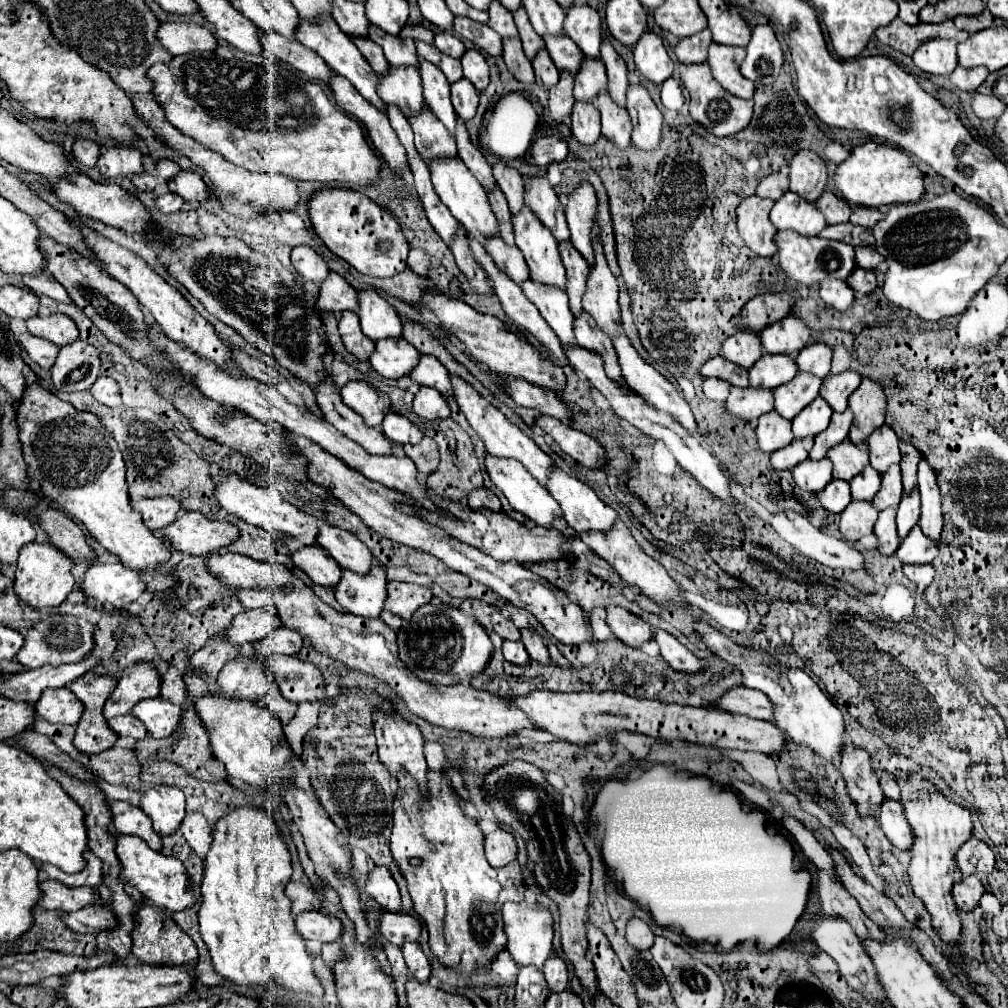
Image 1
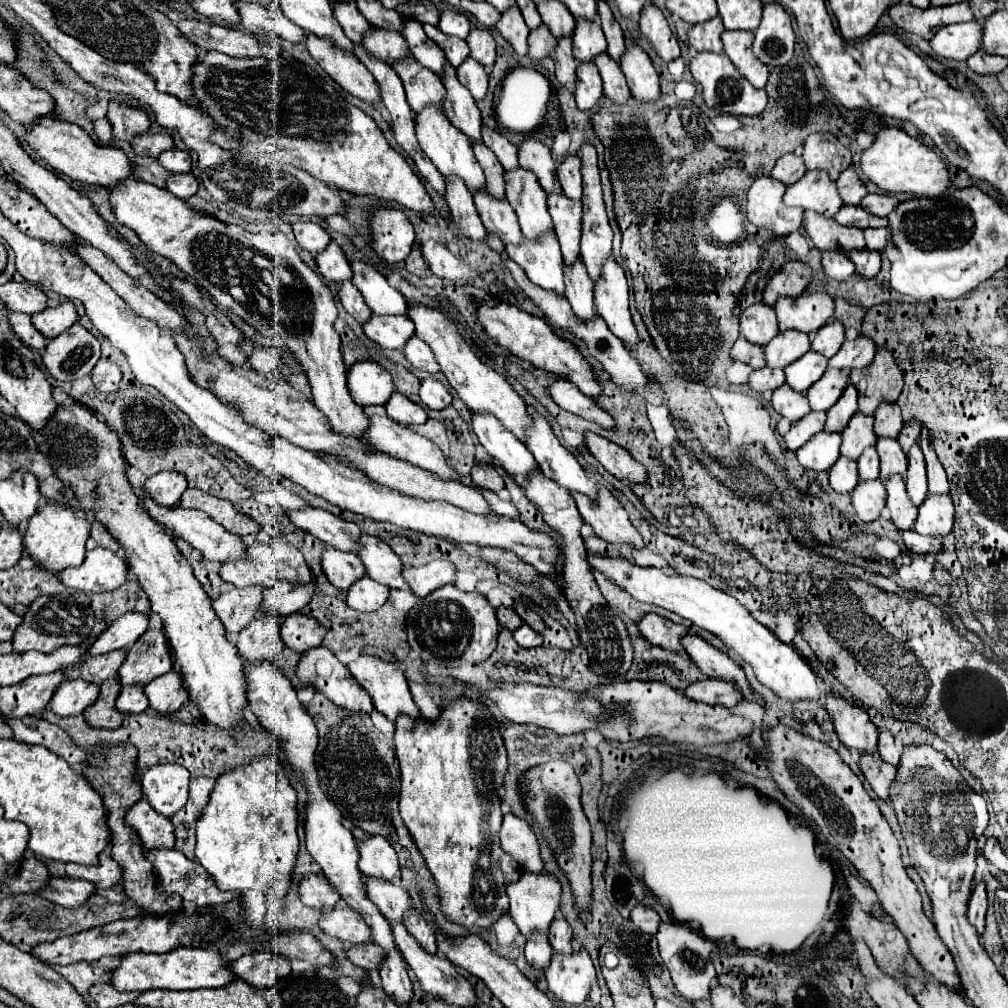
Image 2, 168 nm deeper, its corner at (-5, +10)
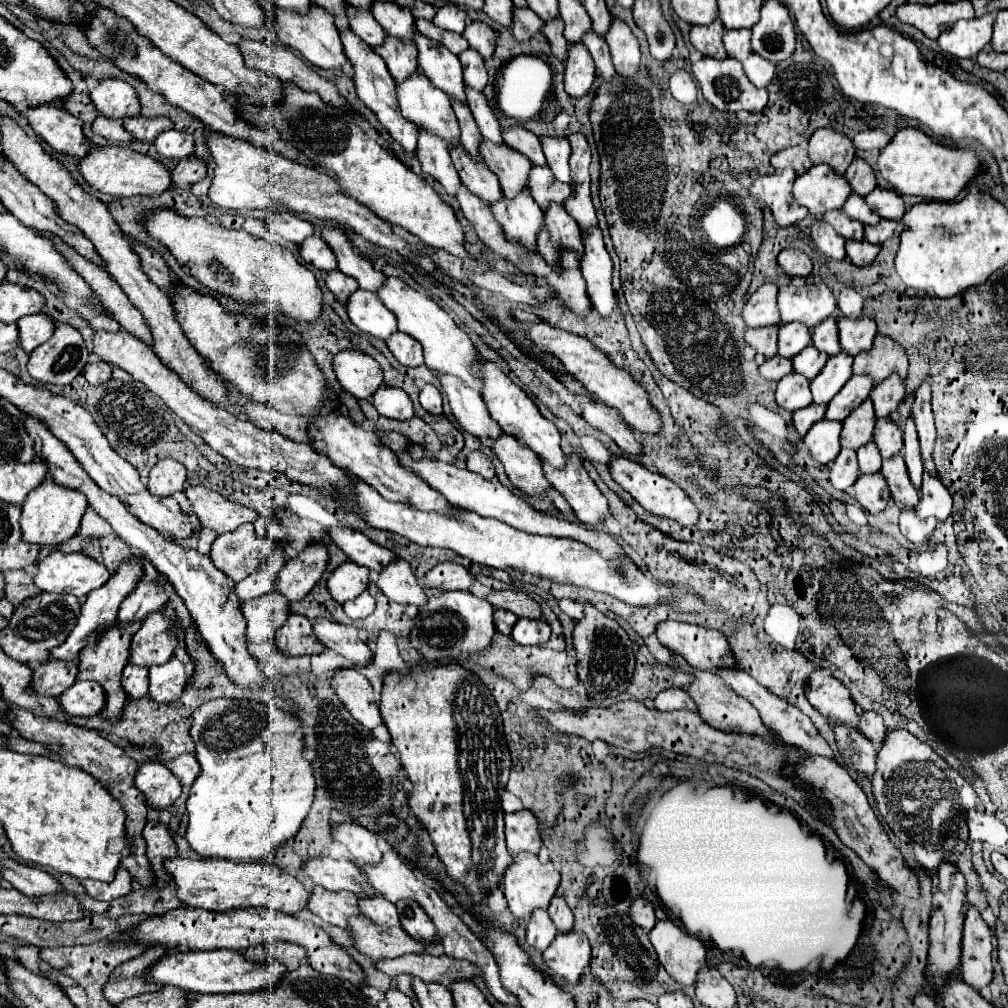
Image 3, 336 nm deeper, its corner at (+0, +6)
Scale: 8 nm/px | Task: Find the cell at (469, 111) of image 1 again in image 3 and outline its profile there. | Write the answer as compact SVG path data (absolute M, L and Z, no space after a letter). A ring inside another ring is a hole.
M466 49L466 51L462 51L458 55L458 59L460 59L462 69L464 69L464 81L470 87L482 91L484 85L486 85L486 81L488 81L488 75L486 75L484 59L480 57L480 53L474 51L474 49Z

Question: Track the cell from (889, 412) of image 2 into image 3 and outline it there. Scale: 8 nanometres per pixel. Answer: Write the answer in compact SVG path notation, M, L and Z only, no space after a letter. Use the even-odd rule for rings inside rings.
M892 373L888 379L878 383L876 387L872 387L870 399L874 403L876 417L884 419L892 411L896 411L896 407L904 399L904 395L906 395L906 381L900 375L896 375L896 373Z

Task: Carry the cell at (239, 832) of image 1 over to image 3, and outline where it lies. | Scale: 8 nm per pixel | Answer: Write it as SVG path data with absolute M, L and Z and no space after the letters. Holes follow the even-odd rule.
M212 699L204 705L200 705L194 713L192 713L192 729L190 735L196 743L196 759L200 763L200 775L196 777L192 789L190 789L190 797L186 801L186 809L188 809L188 831L186 831L186 839L192 845L192 849L198 855L204 857L220 857L220 859L242 859L242 861L250 861L250 859L262 859L266 857L272 849L276 849L278 845L286 843L292 835L296 835L296 831L300 829L304 817L310 811L310 805L314 801L314 771L312 771L312 763L308 763L302 757L304 751L304 733L302 733L302 725L296 717L284 713L282 709L256 701L256 699Z

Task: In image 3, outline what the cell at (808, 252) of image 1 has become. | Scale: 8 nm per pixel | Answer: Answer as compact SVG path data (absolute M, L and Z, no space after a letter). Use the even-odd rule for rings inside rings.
M836 209L836 211L828 211L822 217L824 221L828 221L842 237L846 239L864 239L864 225L856 219L850 219L844 209Z

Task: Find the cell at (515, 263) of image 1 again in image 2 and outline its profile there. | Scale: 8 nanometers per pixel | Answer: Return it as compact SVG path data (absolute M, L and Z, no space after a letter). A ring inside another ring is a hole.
M489 193L485 195L473 195L477 213L485 225L485 229L493 235L497 235L503 245L519 245L523 239L521 227L517 223L515 211L509 207L507 199L505 203L497 203L497 199L489 199Z

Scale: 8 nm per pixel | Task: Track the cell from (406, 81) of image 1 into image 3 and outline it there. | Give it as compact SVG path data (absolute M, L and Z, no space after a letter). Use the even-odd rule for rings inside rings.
M346 5L346 15L350 19L350 29L366 41L370 47L376 47L384 39L384 29L376 23L376 19L370 15L370 11L356 11L356 7Z

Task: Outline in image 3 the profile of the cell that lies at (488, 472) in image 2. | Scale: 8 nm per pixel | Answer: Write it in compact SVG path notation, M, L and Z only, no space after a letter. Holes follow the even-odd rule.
M472 451L468 455L468 461L466 461L468 469L482 475L484 479L488 481L496 481L496 473L494 473L494 465L490 461L490 457L484 453L484 451Z

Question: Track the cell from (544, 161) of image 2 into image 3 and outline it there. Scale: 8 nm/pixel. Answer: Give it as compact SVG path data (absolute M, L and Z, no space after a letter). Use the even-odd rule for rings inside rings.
M512 125L512 127L502 129L502 139L504 139L504 143L508 143L512 149L528 155L528 159L530 159L534 165L546 165L540 139L538 139L532 131L524 129L522 125Z

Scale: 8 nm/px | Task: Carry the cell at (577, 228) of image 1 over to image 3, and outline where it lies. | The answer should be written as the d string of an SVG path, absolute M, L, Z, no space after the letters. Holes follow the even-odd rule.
M544 135L540 141L542 141L548 167L552 169L556 179L570 183L570 167L568 167L570 143L568 139L564 135Z

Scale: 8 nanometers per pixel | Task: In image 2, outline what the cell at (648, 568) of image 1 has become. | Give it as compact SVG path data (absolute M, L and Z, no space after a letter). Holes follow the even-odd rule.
M599 485L597 501L585 499L585 495L573 495L573 497L583 521L589 523L601 539L605 539L607 543L629 545L637 549L645 547L639 531L631 525L627 511L605 487Z

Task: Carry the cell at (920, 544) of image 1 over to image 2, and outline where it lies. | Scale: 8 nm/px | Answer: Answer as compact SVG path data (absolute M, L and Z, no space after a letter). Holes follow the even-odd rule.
M927 495L919 507L919 517L913 525L913 531L919 535L945 537L953 529L953 503L951 495Z

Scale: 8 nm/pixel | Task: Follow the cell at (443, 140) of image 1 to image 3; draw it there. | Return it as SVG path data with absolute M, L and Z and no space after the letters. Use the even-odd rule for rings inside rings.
M386 35L384 43L378 45L374 51L386 61L394 81L404 81L414 69L418 69L416 47L410 41L402 41L398 37Z

